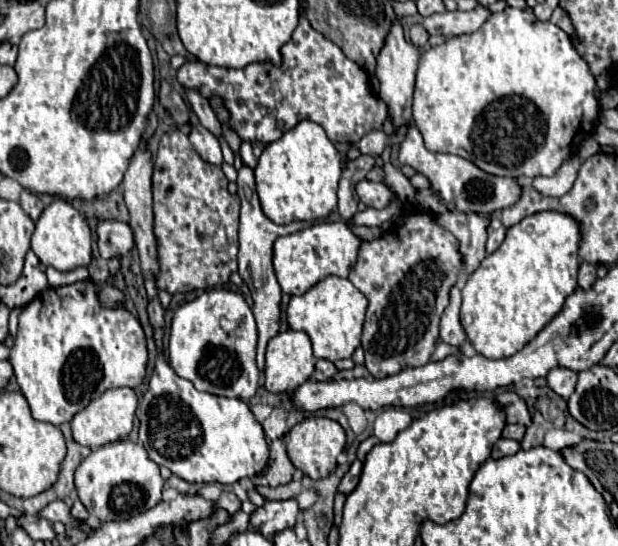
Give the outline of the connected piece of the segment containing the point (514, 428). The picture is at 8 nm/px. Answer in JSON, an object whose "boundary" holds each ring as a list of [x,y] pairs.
{"boundary":[[[507,425],[505,431],[503,431],[503,437],[507,437],[507,439],[515,439],[515,441],[521,441],[521,439],[525,437],[525,431],[527,431],[525,425]]]}

